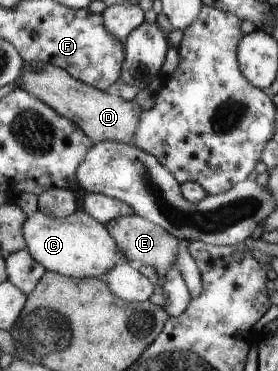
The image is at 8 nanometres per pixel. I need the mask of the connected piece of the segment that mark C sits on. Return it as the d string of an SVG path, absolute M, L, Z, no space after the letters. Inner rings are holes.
M82 209L64 219L56 219L37 210L24 222L23 235L30 255L42 264L45 271L60 272L73 278L100 279L110 273L112 267L128 262L128 257L107 231L107 226Z

